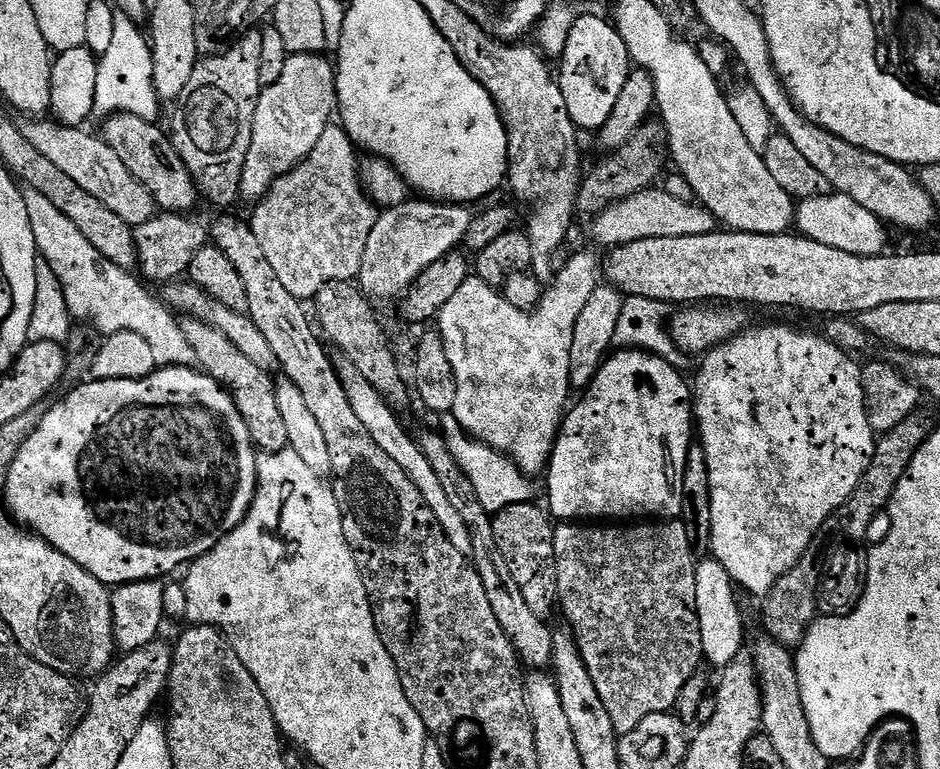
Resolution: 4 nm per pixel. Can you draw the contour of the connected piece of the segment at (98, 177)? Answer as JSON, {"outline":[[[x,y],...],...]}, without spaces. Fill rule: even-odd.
{"outline":[[[24,118],[19,121],[19,126],[26,142],[30,142],[38,154],[43,154],[49,162],[54,162],[54,166],[78,182],[82,190],[94,194],[98,202],[114,210],[122,222],[135,226],[157,215],[158,209],[150,190],[146,190],[146,186],[142,186],[142,182],[138,182],[138,178],[126,170],[122,158],[118,158],[118,154],[114,154],[114,150],[110,150],[108,143],[99,135],[91,136],[84,132],[88,130],[83,127],[71,128],[52,118]]]}

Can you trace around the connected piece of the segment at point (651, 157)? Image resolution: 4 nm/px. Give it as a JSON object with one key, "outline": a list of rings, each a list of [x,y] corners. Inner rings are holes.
{"outline":[[[649,122],[639,128],[626,142],[626,146],[611,149],[608,156],[601,164],[596,164],[592,169],[587,169],[586,175],[580,181],[580,192],[576,195],[576,210],[581,217],[594,218],[611,204],[622,202],[642,190],[653,187],[656,180],[664,172],[664,163],[670,160],[668,151],[668,132],[663,123]]]}

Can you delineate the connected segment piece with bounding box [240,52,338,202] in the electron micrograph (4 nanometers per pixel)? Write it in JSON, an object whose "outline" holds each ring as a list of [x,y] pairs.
{"outline":[[[319,52],[289,55],[278,82],[263,85],[254,111],[250,150],[242,166],[241,197],[261,200],[278,178],[297,168],[318,146],[318,138],[333,123],[337,111],[336,69],[331,59]]]}

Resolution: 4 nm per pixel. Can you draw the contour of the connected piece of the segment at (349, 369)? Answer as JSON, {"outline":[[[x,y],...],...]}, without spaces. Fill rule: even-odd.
{"outline":[[[340,354],[335,357],[334,363],[338,378],[346,390],[346,398],[350,402],[350,406],[354,406],[354,414],[358,414],[358,422],[362,422],[362,426],[366,426],[370,438],[374,438],[374,442],[378,442],[378,446],[382,446],[382,450],[386,450],[386,454],[390,454],[390,458],[394,458],[394,462],[398,462],[398,466],[402,466],[402,470],[406,470],[410,482],[414,482],[414,486],[418,486],[418,494],[422,494],[426,506],[430,506],[430,510],[434,514],[438,526],[442,526],[446,538],[450,538],[450,542],[461,554],[471,557],[470,530],[466,530],[464,519],[459,516],[456,507],[449,502],[444,487],[438,479],[438,474],[434,474],[430,462],[426,459],[426,454],[422,454],[419,443],[408,437],[408,432],[400,425],[400,420],[396,417],[399,415],[394,411],[392,405],[382,398],[382,394],[378,394],[378,390],[374,390],[374,386],[370,386],[370,382],[366,382],[366,378],[362,378],[362,374],[358,370],[358,366],[354,366],[354,362]]]}

